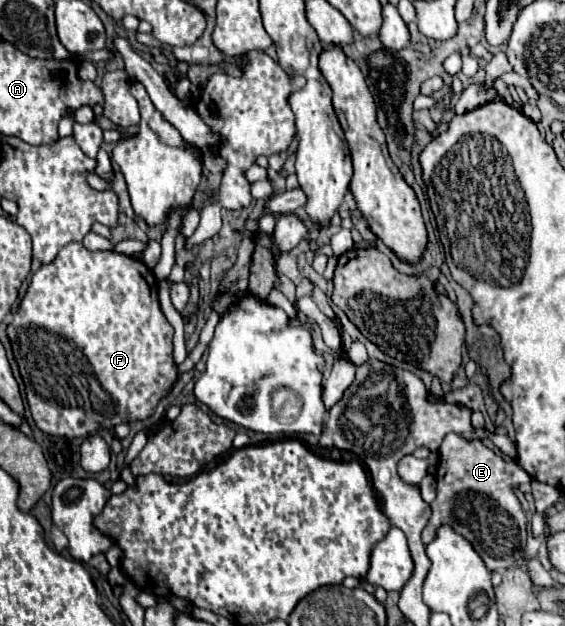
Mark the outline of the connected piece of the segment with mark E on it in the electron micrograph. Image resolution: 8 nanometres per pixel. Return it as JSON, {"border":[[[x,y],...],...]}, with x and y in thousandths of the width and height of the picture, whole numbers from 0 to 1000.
{"border":[[[791,693],[777,716],[777,744],[773,744],[773,796],[763,802],[766,821],[749,847],[749,866],[759,869],[781,840],[795,840],[809,853],[816,853],[827,866],[834,866],[837,879],[855,891],[858,904],[865,911],[887,911],[901,907],[926,888],[926,875],[933,866],[933,847],[929,847],[929,821],[922,815],[922,805],[908,786],[908,776],[922,770],[940,770],[940,760],[926,754],[912,738],[894,738],[883,725],[876,725],[869,716],[862,716],[851,703],[823,703],[812,693]]]}

